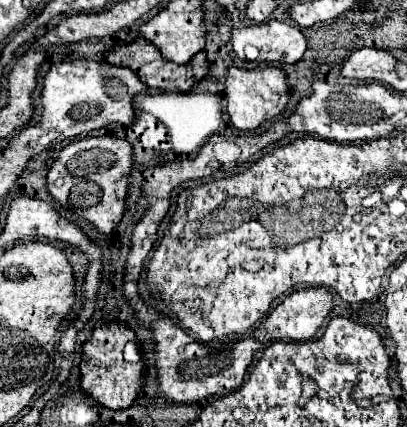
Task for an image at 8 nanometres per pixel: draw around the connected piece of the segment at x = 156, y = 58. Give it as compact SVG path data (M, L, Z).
M142 37L136 39L134 43L130 43L130 45L114 47L106 55L106 61L114 63L114 65L120 65L120 67L130 67L140 77L140 81L144 81L152 89L170 89L170 91L176 91L176 93L192 91L194 85L198 81L202 81L208 75L208 71L210 71L210 63L206 61L206 53L204 51L200 51L196 57L192 57L192 61L188 61L184 65L178 65L178 63L172 63L172 61L164 59L160 49L154 43L150 43L148 39L142 39Z

